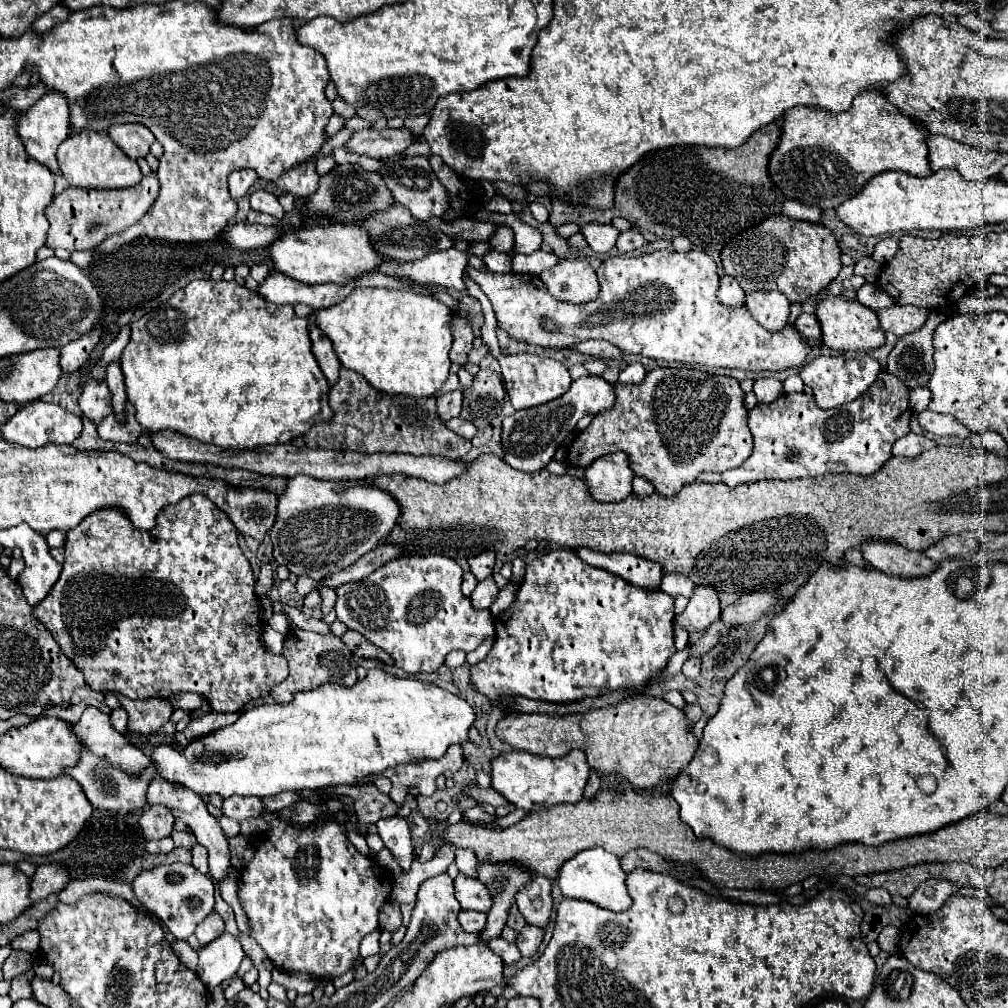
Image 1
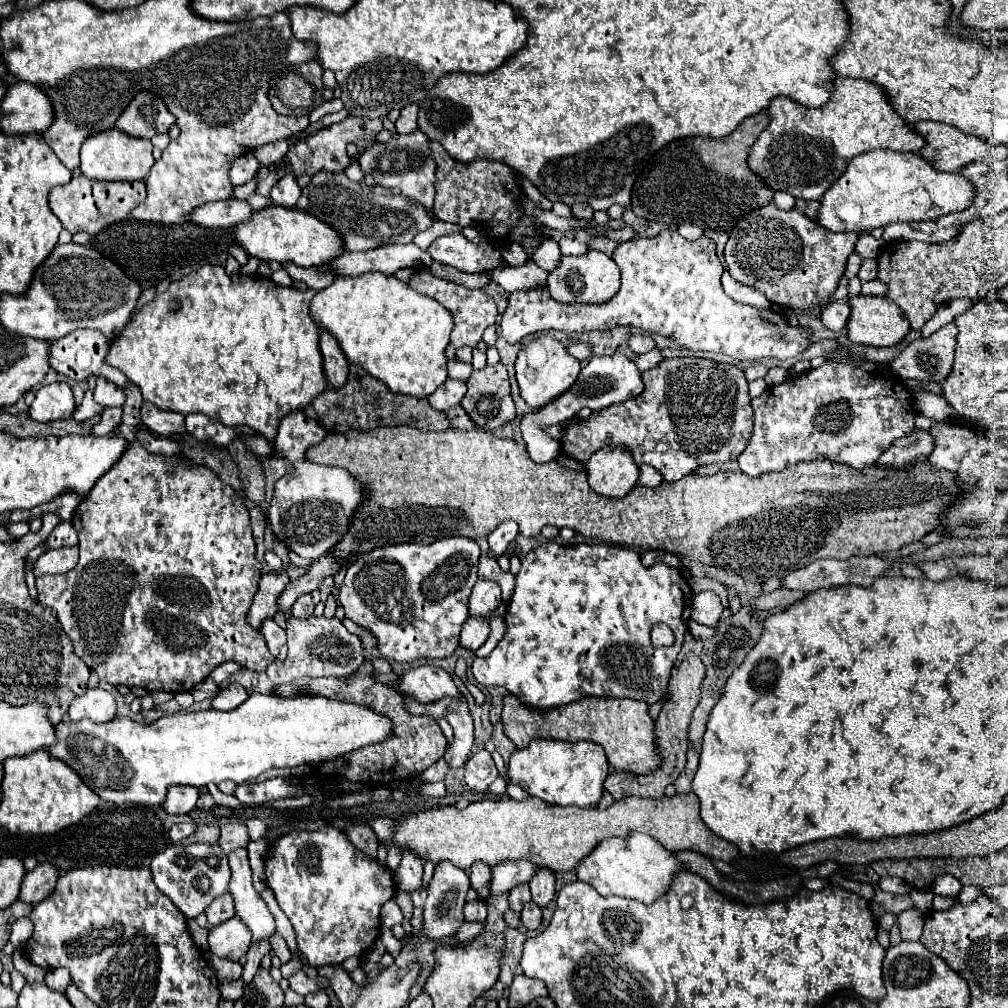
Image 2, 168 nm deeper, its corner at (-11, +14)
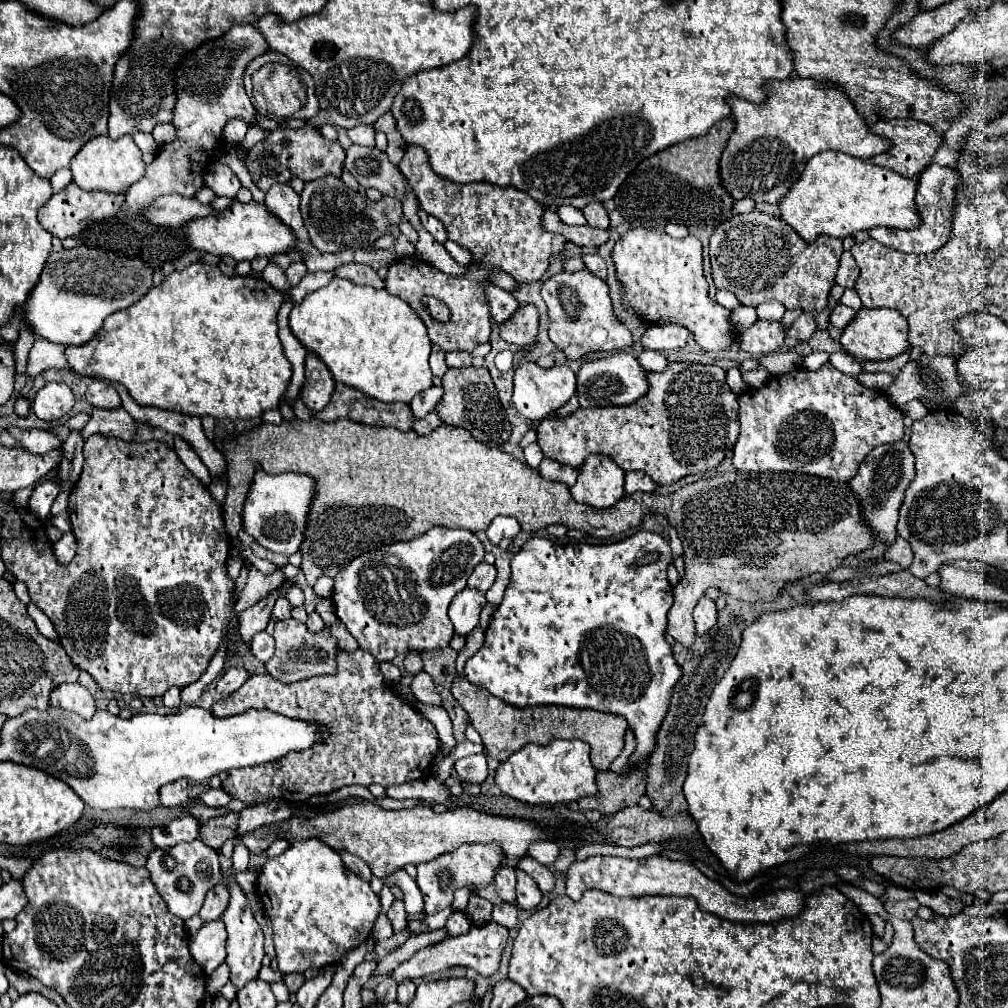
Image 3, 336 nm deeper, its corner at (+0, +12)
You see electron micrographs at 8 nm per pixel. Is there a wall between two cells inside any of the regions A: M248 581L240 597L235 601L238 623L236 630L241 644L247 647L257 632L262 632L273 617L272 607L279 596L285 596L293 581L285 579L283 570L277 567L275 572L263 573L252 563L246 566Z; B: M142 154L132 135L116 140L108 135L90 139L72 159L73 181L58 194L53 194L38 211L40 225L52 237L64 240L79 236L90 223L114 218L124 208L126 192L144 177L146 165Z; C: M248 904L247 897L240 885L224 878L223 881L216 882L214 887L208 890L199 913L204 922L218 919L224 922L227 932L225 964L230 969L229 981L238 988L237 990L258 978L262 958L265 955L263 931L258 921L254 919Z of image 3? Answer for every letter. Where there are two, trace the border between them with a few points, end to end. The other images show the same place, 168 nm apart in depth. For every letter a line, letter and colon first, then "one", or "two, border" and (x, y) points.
A: two, border (285, 579), (283, 584), (269, 596), (247, 607), (237, 615)
B: two, border (73, 180), (81, 189), (105, 190), (125, 194)
C: two, border (223, 881), (222, 883), (229, 891), (229, 901), (221, 918)

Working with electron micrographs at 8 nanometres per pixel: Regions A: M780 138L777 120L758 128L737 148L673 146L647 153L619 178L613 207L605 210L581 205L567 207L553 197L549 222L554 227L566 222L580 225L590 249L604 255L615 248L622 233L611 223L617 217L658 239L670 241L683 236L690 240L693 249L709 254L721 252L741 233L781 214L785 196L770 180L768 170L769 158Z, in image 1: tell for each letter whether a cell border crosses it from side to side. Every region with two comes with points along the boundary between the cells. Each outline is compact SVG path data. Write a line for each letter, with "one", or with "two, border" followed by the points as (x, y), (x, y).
A: two, border (610, 223), (592, 221), (581, 227)

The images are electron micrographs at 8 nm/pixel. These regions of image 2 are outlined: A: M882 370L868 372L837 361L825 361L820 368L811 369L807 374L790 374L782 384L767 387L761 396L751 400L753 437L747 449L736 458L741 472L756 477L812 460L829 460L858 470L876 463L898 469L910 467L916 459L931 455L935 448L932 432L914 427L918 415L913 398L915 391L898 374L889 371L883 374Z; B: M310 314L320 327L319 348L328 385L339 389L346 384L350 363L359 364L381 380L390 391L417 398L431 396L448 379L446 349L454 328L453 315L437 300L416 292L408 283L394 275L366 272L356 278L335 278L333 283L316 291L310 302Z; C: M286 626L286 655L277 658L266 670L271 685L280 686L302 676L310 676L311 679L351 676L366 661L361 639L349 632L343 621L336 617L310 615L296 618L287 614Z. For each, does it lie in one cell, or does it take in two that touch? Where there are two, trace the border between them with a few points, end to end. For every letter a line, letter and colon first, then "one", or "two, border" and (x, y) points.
A: two, border (914, 427), (905, 435), (898, 437), (879, 457), (878, 462)
B: two, border (320, 329), (326, 329), (336, 339), (343, 355), (350, 362)
C: one

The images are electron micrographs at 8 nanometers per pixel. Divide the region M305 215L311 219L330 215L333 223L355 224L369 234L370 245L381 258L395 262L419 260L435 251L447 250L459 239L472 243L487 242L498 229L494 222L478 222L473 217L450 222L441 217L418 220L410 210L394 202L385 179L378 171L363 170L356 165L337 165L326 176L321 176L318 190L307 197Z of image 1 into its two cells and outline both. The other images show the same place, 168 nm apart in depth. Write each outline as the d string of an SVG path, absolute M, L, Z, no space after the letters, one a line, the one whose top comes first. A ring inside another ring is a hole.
M337 165L326 176L321 176L318 190L307 197L305 215L311 219L330 215L333 223L353 225L360 218L387 209L394 203L393 195L378 171L363 170L356 165Z
M397 203L380 212L373 212L367 217L360 218L354 224L369 234L370 245L381 258L395 262L419 260L435 251L447 250L459 239L472 243L487 242L498 229L494 222L484 222L484 220L478 222L473 217L459 218L450 222L442 220L441 217L432 217L426 221L418 220L410 210Z

